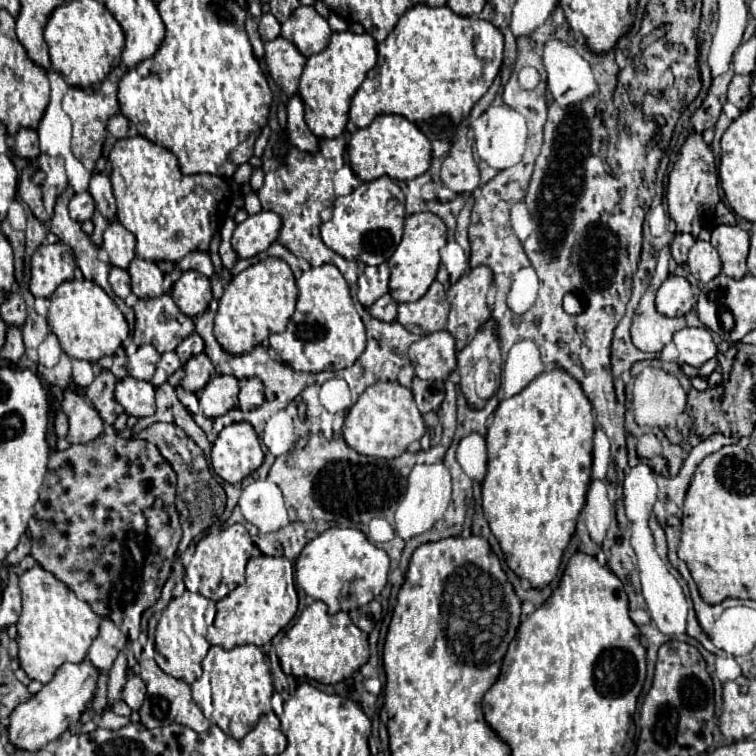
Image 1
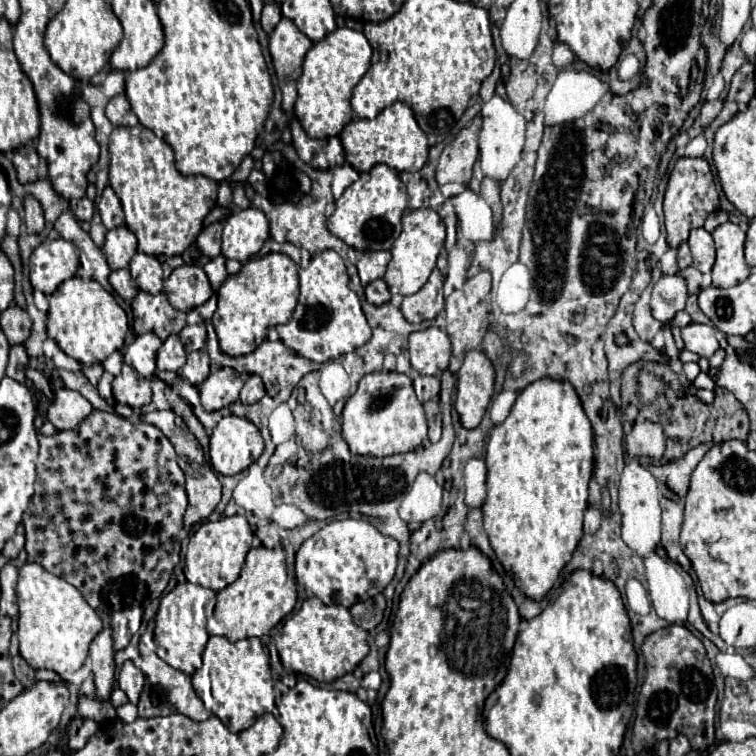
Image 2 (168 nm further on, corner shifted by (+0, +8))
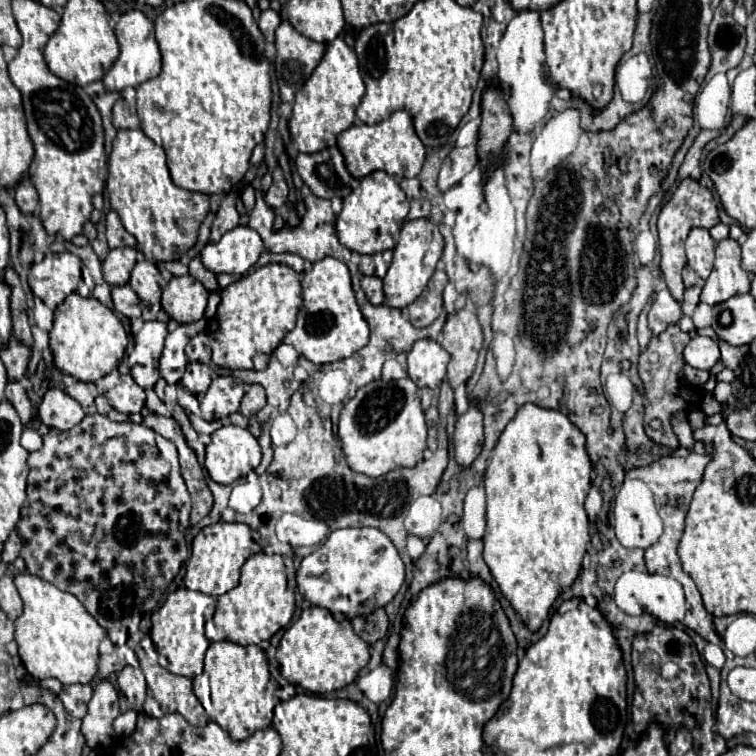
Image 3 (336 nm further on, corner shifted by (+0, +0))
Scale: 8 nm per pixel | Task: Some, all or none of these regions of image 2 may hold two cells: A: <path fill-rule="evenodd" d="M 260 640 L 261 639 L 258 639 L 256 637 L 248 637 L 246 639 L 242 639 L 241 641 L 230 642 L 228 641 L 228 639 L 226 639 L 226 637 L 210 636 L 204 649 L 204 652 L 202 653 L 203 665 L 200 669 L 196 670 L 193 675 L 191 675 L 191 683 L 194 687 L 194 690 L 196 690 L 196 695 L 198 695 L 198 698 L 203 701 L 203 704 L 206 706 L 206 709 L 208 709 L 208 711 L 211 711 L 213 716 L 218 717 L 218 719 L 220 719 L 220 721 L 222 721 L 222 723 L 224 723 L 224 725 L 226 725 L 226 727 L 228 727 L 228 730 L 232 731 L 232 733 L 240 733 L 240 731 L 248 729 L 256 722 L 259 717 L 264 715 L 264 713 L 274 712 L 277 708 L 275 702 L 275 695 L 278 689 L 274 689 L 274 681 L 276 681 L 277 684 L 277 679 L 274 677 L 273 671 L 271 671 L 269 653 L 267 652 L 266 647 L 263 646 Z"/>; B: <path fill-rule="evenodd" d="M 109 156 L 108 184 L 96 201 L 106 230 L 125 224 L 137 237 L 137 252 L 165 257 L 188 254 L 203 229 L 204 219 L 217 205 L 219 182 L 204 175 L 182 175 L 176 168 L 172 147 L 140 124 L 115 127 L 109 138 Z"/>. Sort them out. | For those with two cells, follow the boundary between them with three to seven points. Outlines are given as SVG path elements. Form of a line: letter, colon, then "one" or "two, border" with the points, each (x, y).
A: one
B: two, border (108, 182), (119, 200), (125, 223)

